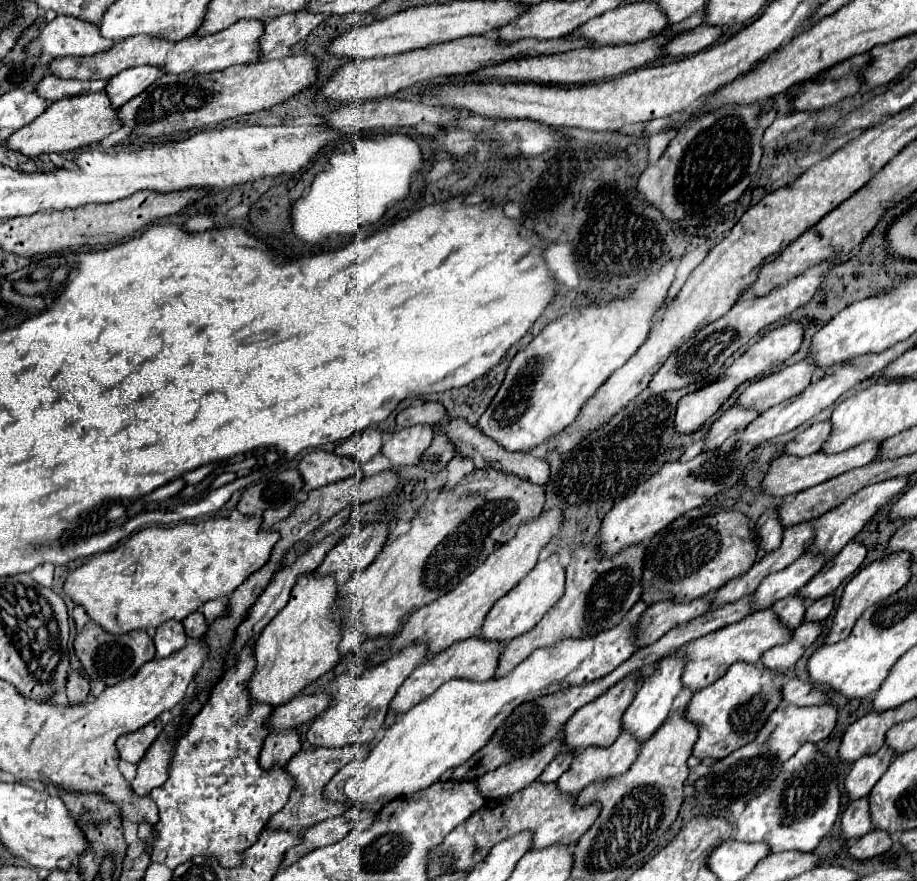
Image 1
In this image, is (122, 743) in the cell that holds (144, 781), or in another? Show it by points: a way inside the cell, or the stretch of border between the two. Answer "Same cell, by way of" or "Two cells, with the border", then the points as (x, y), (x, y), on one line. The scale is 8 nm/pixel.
Two cells, with the border (138, 765), (138, 763), (143, 759), (143, 756), (146, 754), (146, 751), (153, 745), (153, 742), (156, 740)

